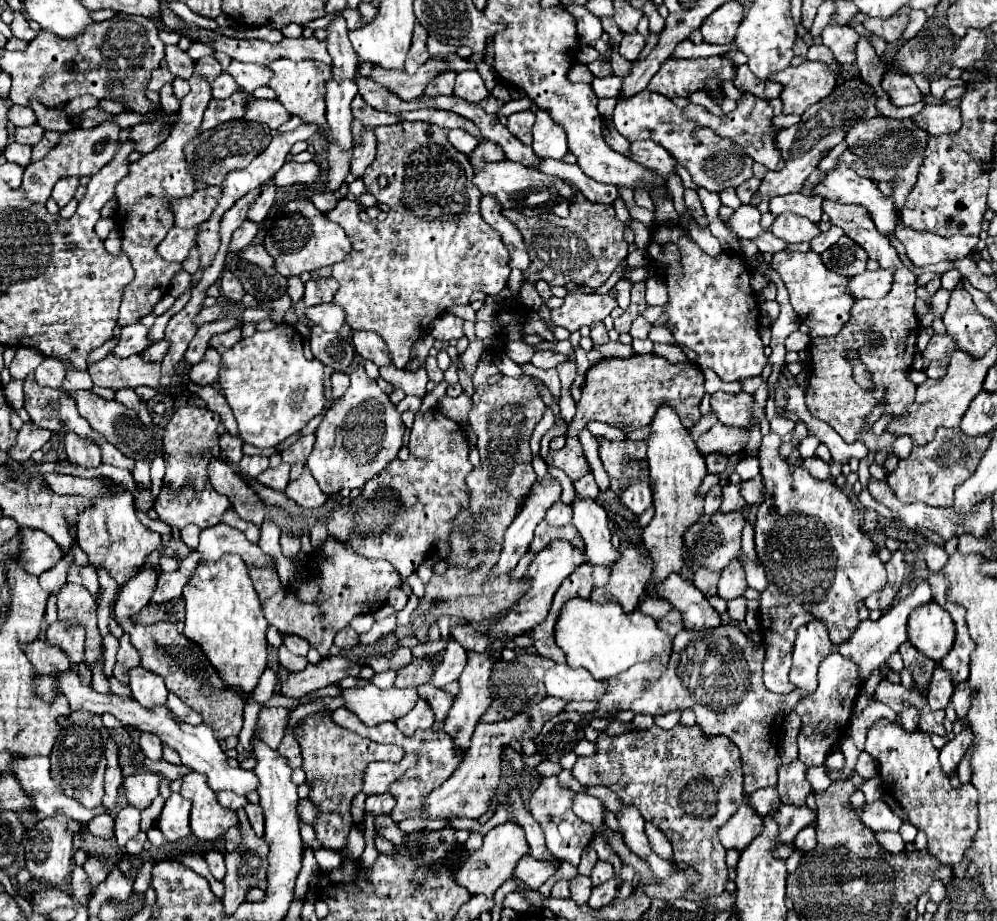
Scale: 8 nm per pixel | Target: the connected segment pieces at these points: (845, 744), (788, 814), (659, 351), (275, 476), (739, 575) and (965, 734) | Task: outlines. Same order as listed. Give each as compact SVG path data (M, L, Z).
M846 737L846 739L842 741L840 751L842 751L844 757L846 757L846 765L844 765L842 771L828 771L828 775L832 777L832 781L836 781L836 779L846 779L846 777L854 771L856 759L858 759L858 755L860 755L860 749L858 749L856 743L852 741L852 737Z
M782 805L776 813L776 821L780 825L778 839L782 839L782 843L790 845L794 841L794 837L798 835L798 831L802 831L804 827L808 827L816 821L816 811L810 809L808 805L802 805L802 807Z
M654 343L654 353L668 359L670 363L680 363L680 361L686 361L686 353L682 351L680 345L676 343Z
M280 463L276 469L266 469L262 475L258 475L256 479L266 485L266 487L272 487L276 491L284 491L286 485L288 485L288 473L290 473L290 465L288 463Z
M738 561L730 563L722 575L720 575L720 581L718 581L718 595L726 601L730 599L736 599L736 597L742 597L744 591L746 591L746 579L744 579L744 571L742 571L742 565Z
M962 727L962 731L940 749L940 765L946 775L952 775L952 771L958 767L970 745L972 745L972 731L968 727Z

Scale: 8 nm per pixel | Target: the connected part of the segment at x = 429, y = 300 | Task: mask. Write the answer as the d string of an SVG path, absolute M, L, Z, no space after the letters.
M402 121L388 127L376 127L378 151L374 163L362 177L368 191L378 199L378 205L388 207L384 221L362 221L360 205L356 201L338 201L336 207L326 213L332 223L338 223L350 243L352 251L342 261L332 265L332 277L338 281L334 303L344 309L346 323L352 329L376 331L388 345L392 363L396 369L404 369L410 361L412 343L424 337L432 321L454 305L470 305L472 291L484 291L488 295L500 293L506 287L510 267L508 251L500 235L482 219L478 203L482 193L474 187L474 169L468 155L456 151L442 127L422 121Z

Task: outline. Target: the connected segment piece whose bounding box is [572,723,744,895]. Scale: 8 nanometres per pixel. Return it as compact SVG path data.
M678 723L670 731L652 725L650 729L628 729L622 735L608 735L600 731L596 741L596 753L590 757L578 757L572 775L580 781L580 785L590 787L594 783L602 783L610 787L622 803L634 805L642 817L654 823L666 839L674 847L674 859L680 863L692 865L700 875L698 891L704 895L720 895L726 889L728 867L726 867L726 849L714 839L716 829L722 827L734 811L738 811L744 801L744 785L742 785L742 763L738 747L724 735L706 737L698 725L682 725Z

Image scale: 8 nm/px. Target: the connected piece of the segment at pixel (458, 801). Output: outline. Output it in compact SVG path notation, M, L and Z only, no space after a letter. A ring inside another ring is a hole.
M546 697L540 703L536 703L534 707L522 711L520 715L506 719L506 721L496 721L496 723L478 723L476 731L472 735L472 743L464 753L464 761L462 765L438 787L434 789L426 801L424 801L424 813L426 819L454 819L454 817L470 817L470 819L478 819L482 817L488 807L494 801L494 791L502 773L502 747L510 745L512 741L522 741L522 739L534 739L542 725L552 719L554 715L558 715L564 709L566 701L562 699L554 699L554 697Z

